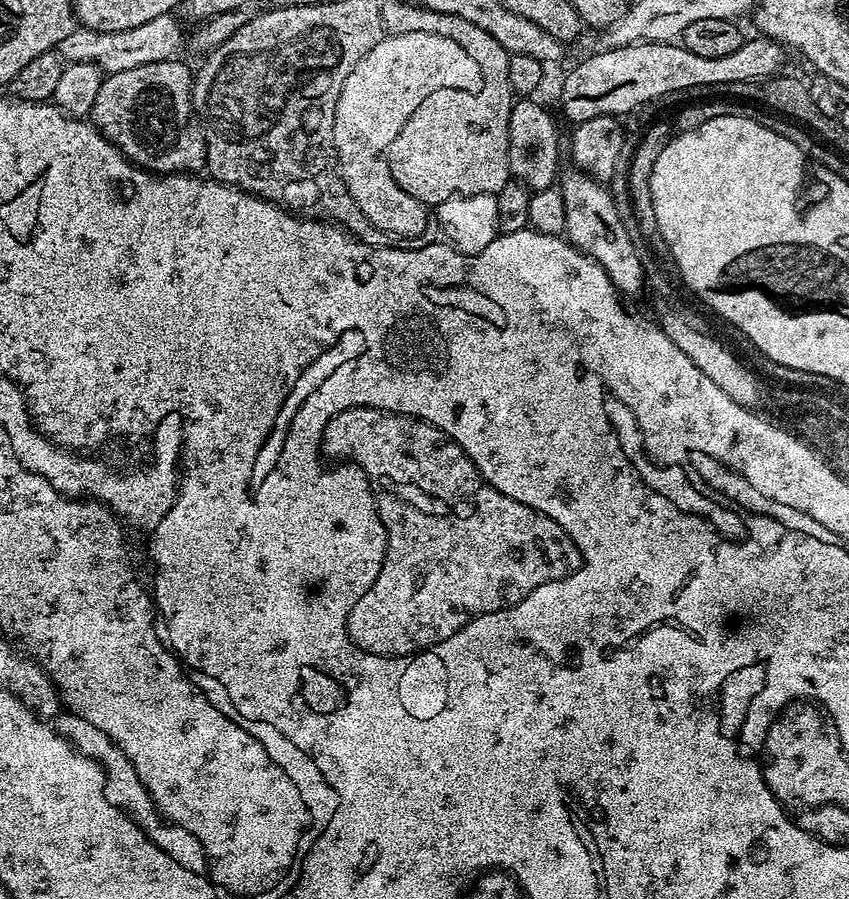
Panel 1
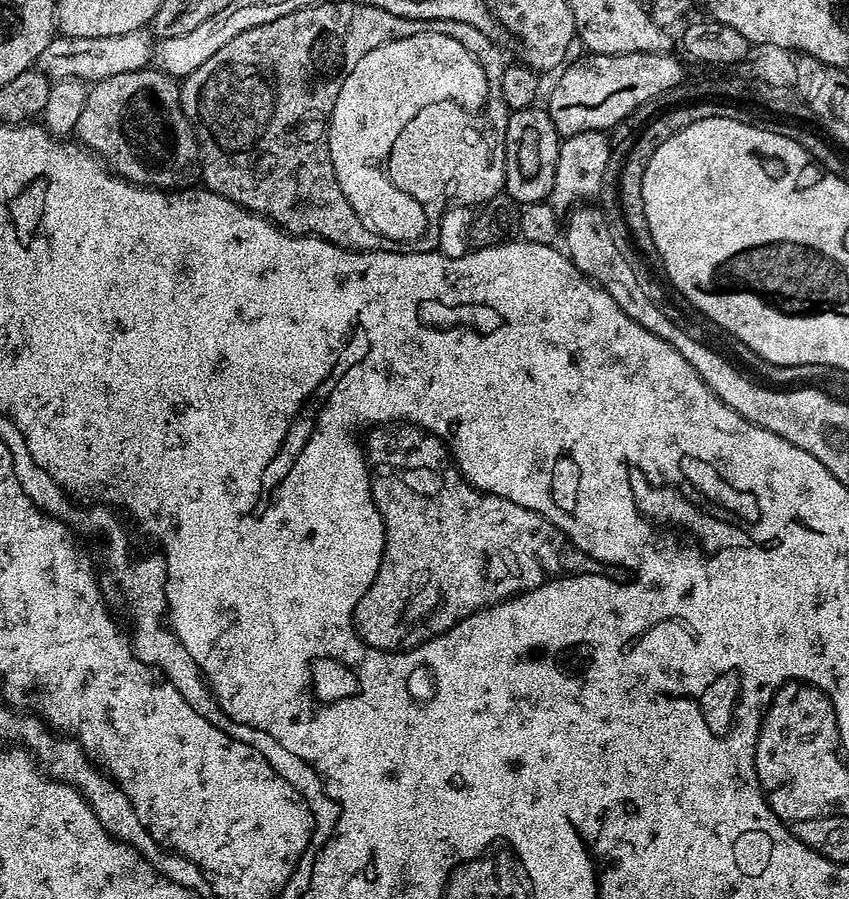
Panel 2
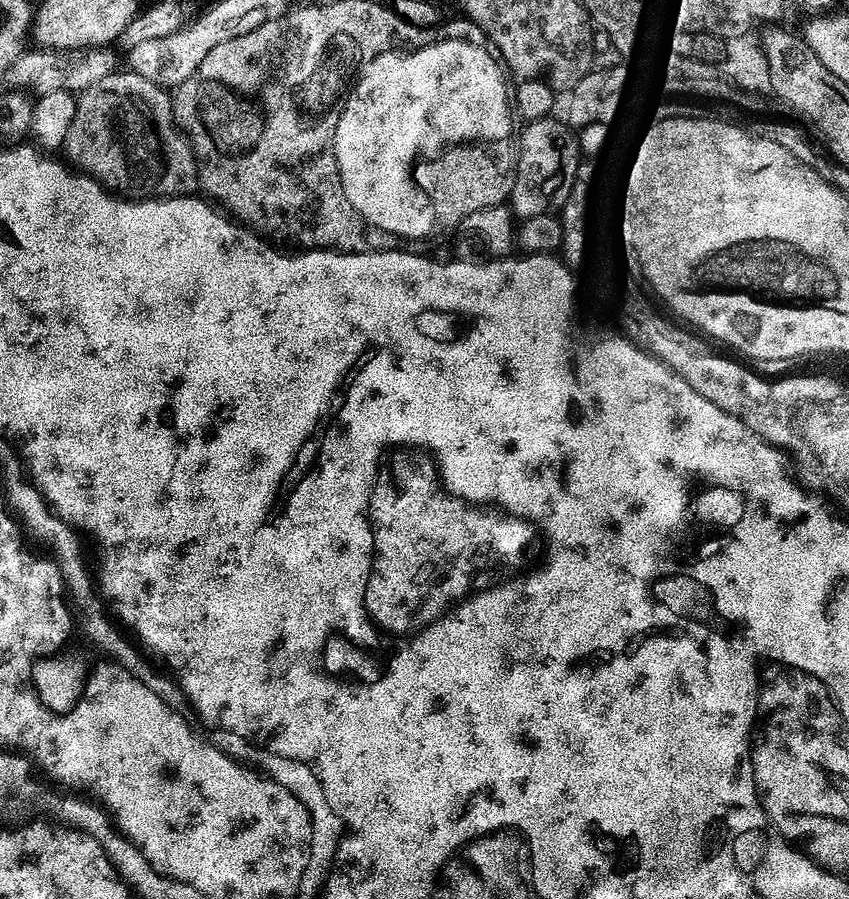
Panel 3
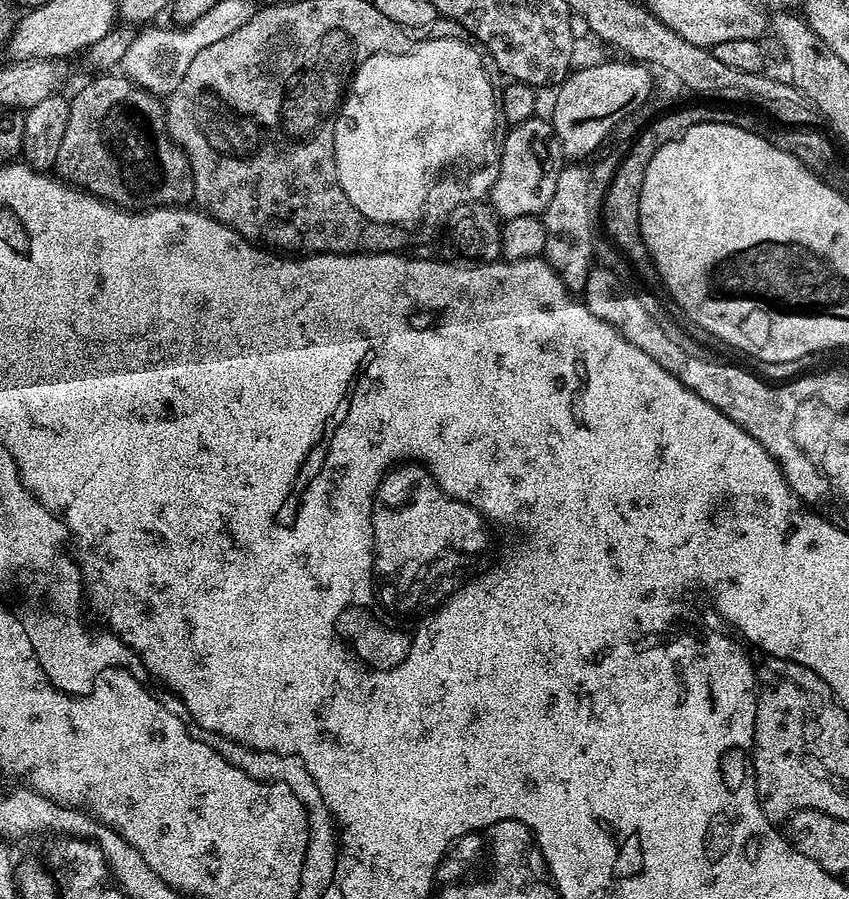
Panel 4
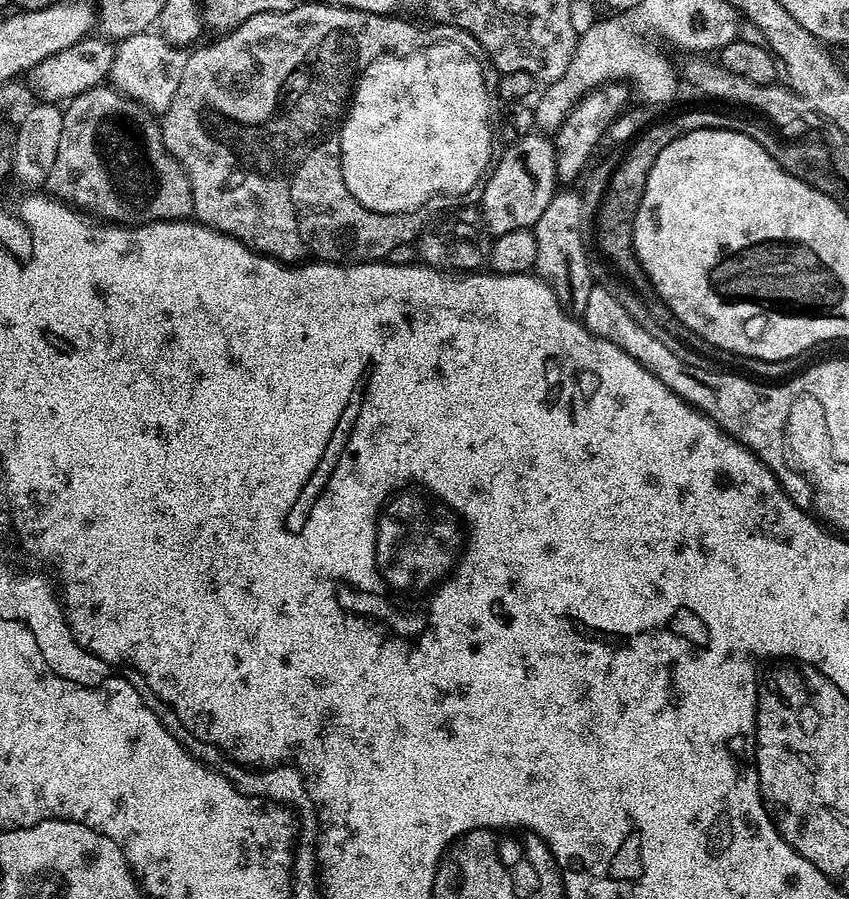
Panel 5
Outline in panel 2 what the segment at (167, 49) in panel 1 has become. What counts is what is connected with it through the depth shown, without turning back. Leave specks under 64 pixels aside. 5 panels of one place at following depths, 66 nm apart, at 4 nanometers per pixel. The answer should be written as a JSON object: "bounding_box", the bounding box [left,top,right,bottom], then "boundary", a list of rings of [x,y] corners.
{"bounding_box":[38,30,154,82],"boundary":[[[141,30],[130,34],[114,34],[110,38],[74,38],[73,36],[57,35],[42,50],[38,61],[40,71],[48,75],[49,80],[83,80],[85,82],[95,82],[114,78],[114,74],[130,74],[134,70],[142,70],[149,67],[154,60],[154,36],[151,31]]]}

